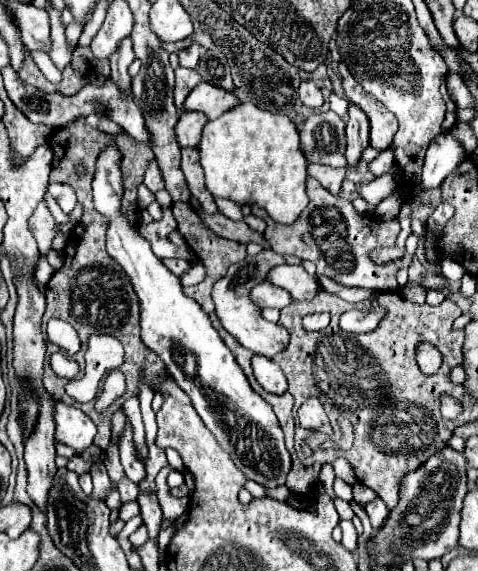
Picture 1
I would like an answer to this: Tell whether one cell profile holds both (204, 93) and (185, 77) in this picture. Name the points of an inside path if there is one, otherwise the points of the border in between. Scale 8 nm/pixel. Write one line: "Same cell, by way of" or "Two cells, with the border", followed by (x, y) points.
Two cells, with the border (182, 111), (183, 104), (185, 103), (187, 96), (193, 91), (193, 88), (195, 88), (195, 86), (198, 86), (202, 81)

